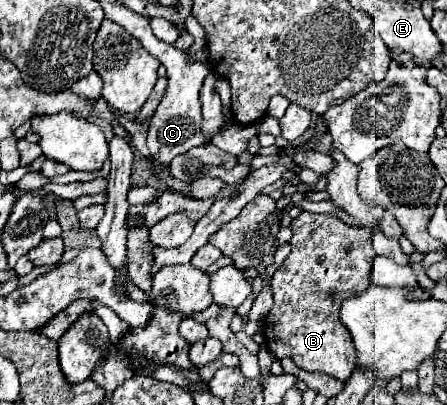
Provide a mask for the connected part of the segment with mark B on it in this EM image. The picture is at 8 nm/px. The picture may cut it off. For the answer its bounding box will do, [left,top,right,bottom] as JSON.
[262,212,372,382]

